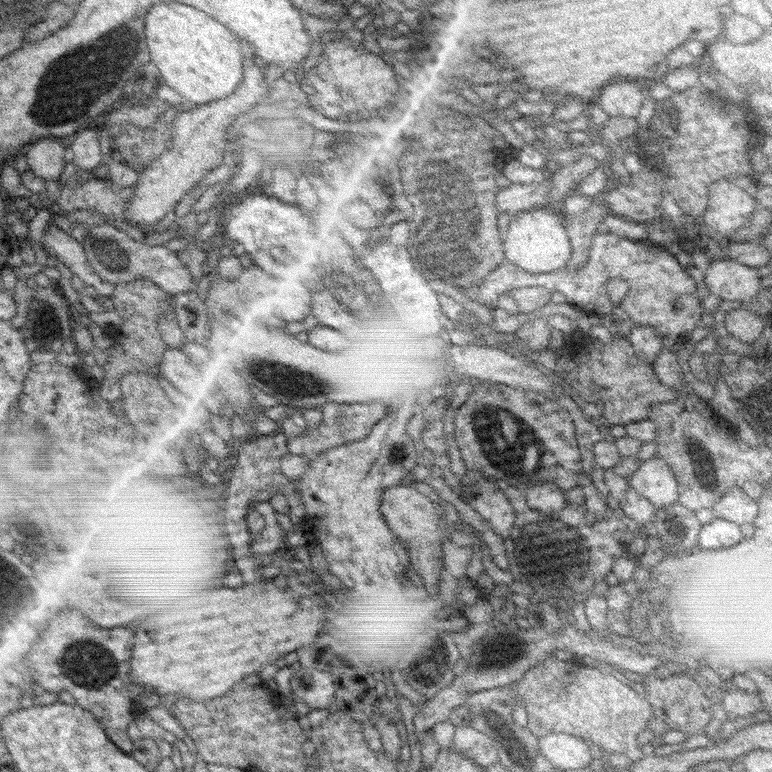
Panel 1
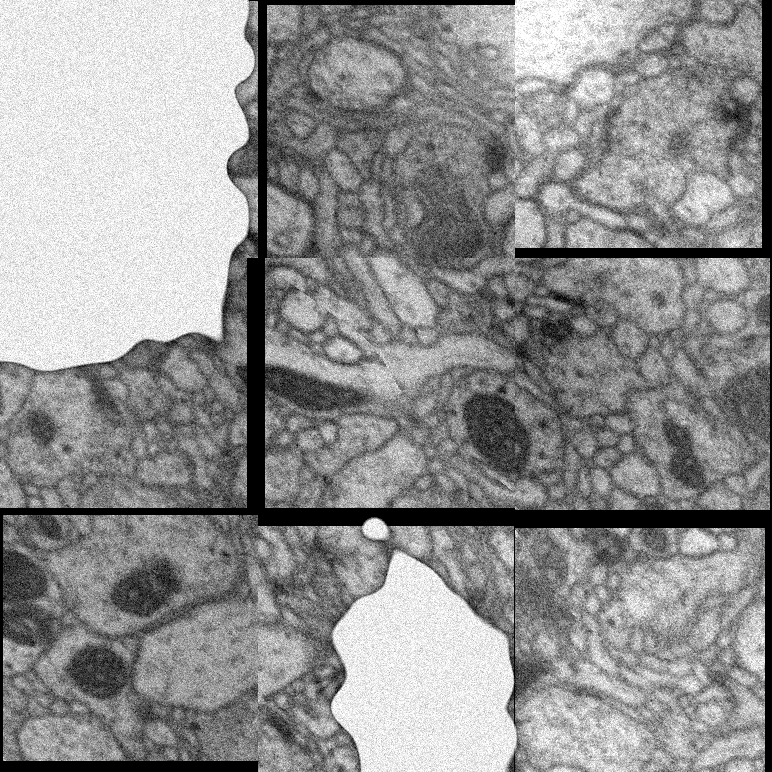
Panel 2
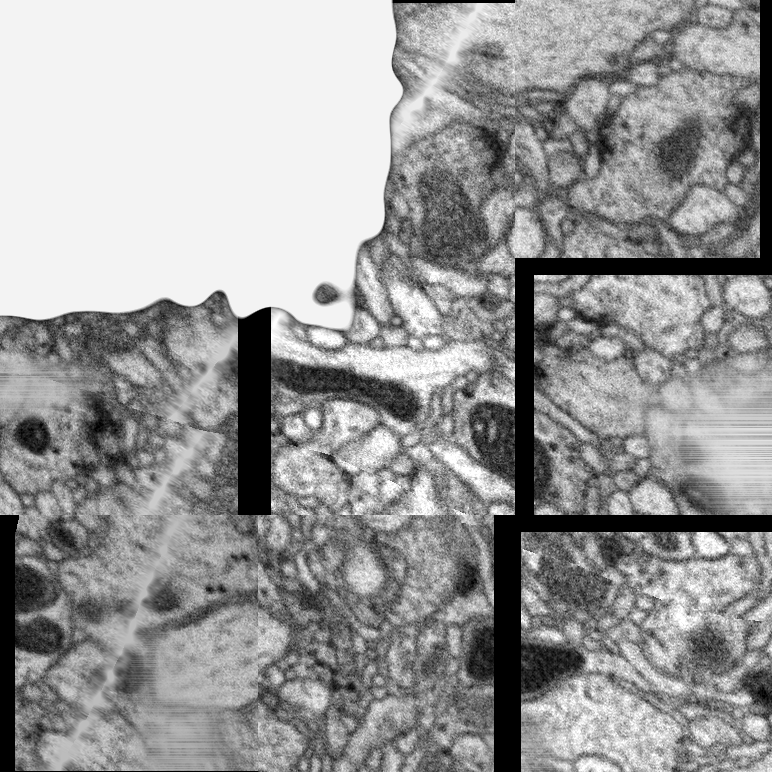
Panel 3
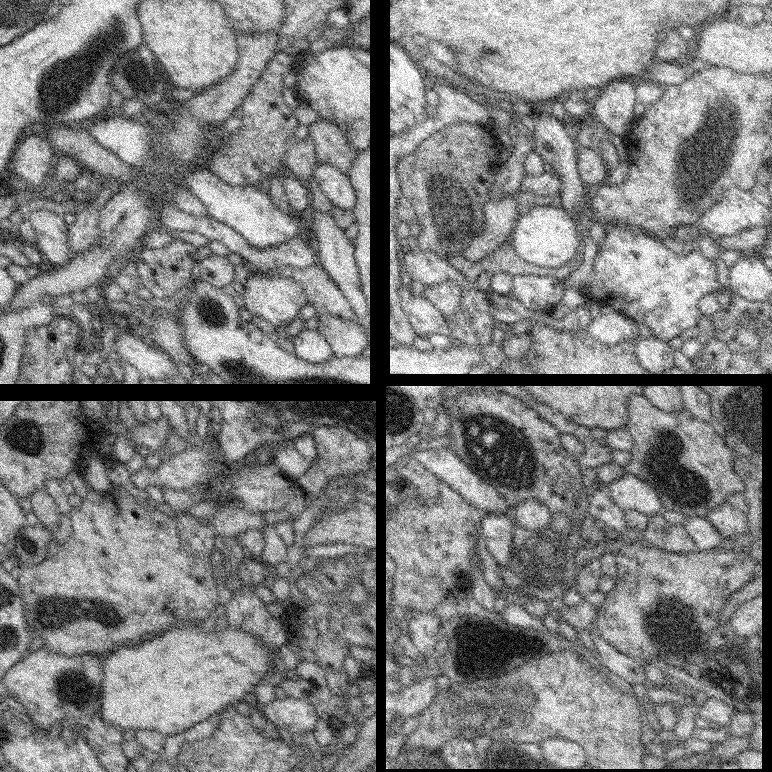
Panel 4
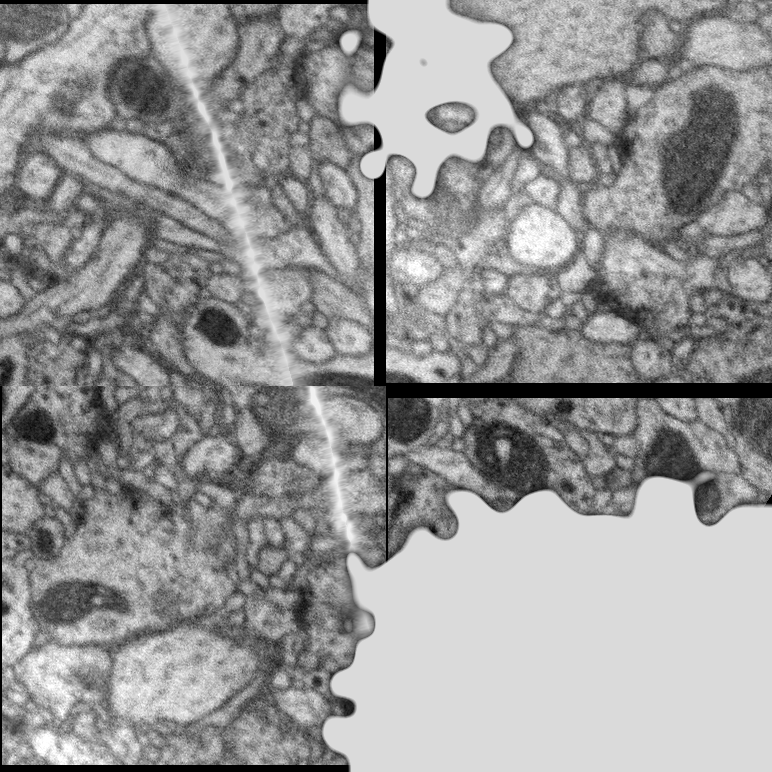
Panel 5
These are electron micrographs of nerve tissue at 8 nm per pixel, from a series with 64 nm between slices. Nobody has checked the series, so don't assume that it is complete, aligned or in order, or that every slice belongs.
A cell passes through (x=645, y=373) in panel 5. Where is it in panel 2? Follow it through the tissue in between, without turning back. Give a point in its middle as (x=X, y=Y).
(x=630, y=340)

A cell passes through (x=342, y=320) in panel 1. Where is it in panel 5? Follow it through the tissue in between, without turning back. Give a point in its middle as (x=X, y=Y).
(x=347, y=339)

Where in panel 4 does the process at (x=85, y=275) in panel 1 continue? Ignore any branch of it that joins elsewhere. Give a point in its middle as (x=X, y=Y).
(x=51, y=238)

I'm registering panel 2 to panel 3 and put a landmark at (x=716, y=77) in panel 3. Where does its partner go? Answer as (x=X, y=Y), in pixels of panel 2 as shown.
(x=720, y=68)

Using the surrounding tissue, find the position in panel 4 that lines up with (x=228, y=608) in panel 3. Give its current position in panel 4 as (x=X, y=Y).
(x=182, y=625)

